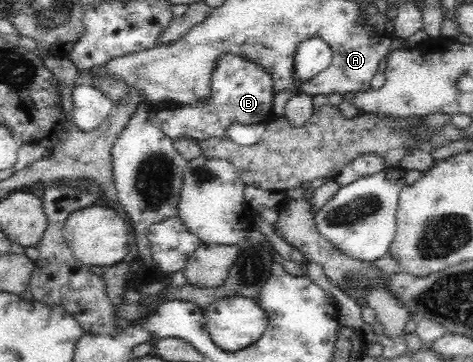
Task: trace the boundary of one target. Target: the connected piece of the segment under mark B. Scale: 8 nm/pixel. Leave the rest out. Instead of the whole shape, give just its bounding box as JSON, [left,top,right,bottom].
[149,54,274,143]

